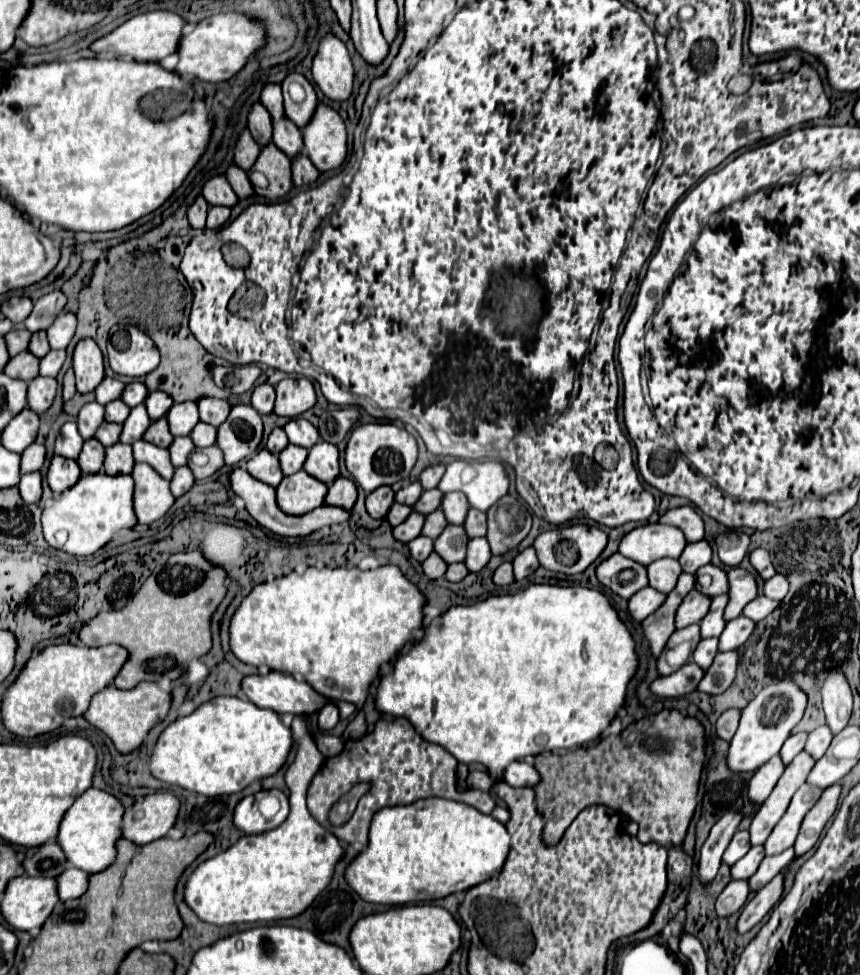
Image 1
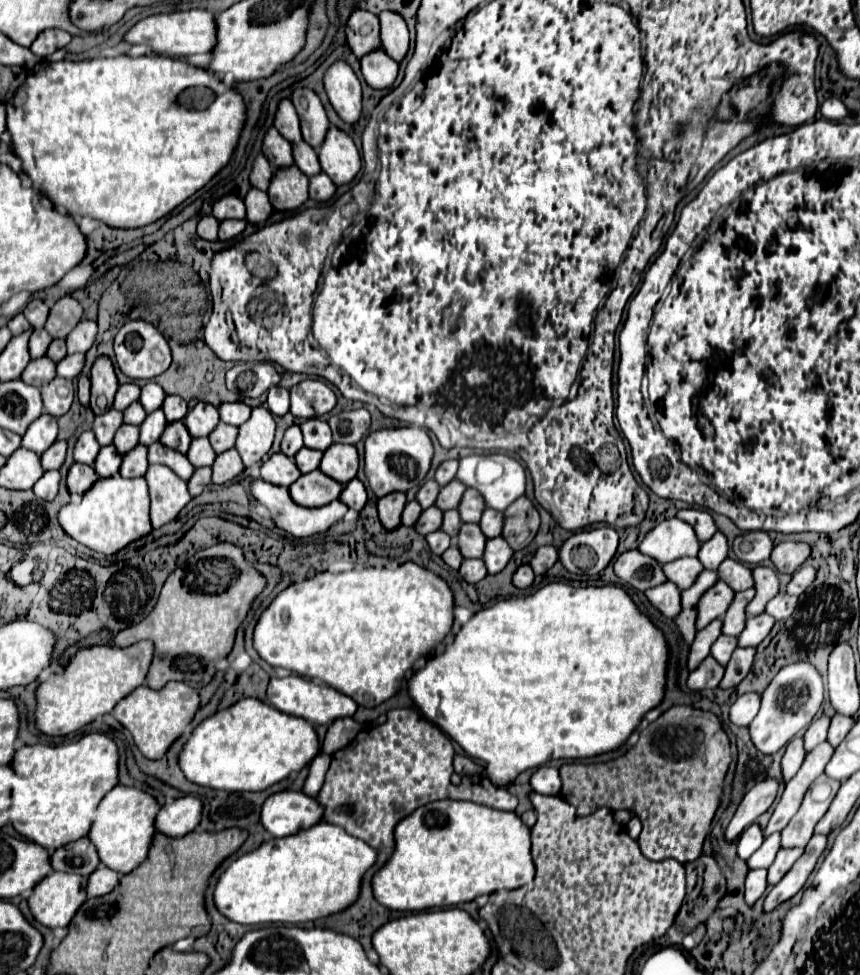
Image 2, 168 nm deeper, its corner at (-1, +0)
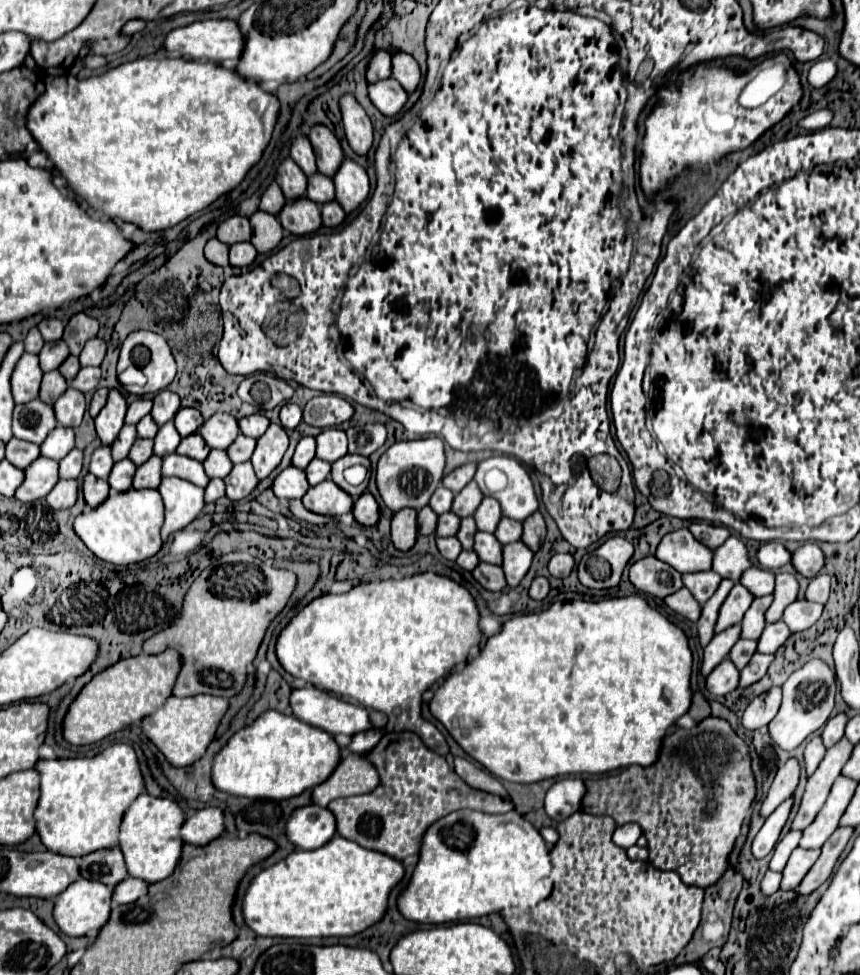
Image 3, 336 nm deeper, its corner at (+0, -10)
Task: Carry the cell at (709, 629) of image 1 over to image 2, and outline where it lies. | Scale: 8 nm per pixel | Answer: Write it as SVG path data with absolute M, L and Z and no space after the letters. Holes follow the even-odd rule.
M749 588L745 592L737 592L733 604L729 606L725 618L723 618L723 634L727 636L739 636L743 632L747 616L745 616L745 606L749 604L751 596L755 596L755 588Z

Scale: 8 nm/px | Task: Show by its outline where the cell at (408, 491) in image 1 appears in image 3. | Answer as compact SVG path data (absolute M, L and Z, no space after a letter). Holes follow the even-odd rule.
M438 486L438 488L434 490L434 494L432 494L432 498L430 498L430 504L428 504L428 506L430 506L436 514L444 514L444 512L448 512L448 510L450 510L452 498L454 498L454 494L452 494L448 488Z

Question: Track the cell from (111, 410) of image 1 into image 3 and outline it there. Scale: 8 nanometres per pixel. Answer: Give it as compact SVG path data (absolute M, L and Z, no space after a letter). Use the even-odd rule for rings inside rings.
M144 416L136 424L136 432L138 432L138 438L154 438L154 434L158 432L158 426L156 426L156 422L150 416Z

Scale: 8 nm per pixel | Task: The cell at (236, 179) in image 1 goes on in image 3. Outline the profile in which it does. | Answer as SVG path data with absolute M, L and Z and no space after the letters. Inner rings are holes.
M256 210L250 216L250 226L252 226L252 244L258 252L270 252L278 246L278 242L282 240L282 226L276 220L276 216L264 212L264 210Z

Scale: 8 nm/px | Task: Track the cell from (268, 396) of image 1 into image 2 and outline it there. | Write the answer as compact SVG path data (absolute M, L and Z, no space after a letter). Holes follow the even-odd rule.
M271 386L269 394L267 394L267 404L271 414L275 416L285 416L289 412L289 390L281 388L281 386Z

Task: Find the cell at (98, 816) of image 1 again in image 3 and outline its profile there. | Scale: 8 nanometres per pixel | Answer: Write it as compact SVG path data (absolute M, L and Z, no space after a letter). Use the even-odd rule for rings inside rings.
M140 794L126 810L120 822L118 848L124 856L126 872L132 878L140 878L144 882L160 882L174 870L182 844L180 842L180 826L184 822L184 814L180 806L170 798L154 798L148 794Z

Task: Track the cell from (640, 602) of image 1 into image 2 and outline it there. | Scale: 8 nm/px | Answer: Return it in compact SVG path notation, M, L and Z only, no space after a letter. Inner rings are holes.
M665 582L665 584L659 584L651 590L645 592L645 596L649 598L649 602L661 610L667 618L675 618L679 614L679 604L681 604L681 590L671 584L671 582Z

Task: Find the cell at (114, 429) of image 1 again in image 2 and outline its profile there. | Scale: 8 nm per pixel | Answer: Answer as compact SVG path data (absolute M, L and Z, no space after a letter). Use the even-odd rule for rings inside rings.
M123 424L113 440L115 448L119 450L119 454L129 452L131 448L135 448L139 444L139 426L131 426L131 424Z

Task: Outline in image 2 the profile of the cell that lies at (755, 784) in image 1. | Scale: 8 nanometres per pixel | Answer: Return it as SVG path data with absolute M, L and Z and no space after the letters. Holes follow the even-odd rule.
M799 732L789 744L787 744L787 752L783 756L783 780L791 780L795 776L795 772L801 768L803 760L807 756L807 750L803 748L803 732Z

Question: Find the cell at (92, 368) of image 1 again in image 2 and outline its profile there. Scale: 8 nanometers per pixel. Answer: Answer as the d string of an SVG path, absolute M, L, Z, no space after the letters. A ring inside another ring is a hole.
M107 356L95 360L91 368L91 410L93 414L103 414L111 408L115 392L119 388L113 364Z

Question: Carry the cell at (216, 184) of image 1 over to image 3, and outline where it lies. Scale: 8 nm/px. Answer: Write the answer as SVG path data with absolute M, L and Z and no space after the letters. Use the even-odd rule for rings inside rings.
M232 216L218 226L218 240L228 246L234 242L248 242L250 234L252 230L250 230L248 218L244 216Z

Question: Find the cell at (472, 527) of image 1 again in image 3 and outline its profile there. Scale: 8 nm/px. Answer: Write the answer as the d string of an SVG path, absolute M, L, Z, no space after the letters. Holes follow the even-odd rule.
M502 518L498 522L498 528L494 532L496 540L502 542L502 544L510 544L510 542L516 542L520 540L522 536L522 522L516 522L516 520L510 520L510 518Z

